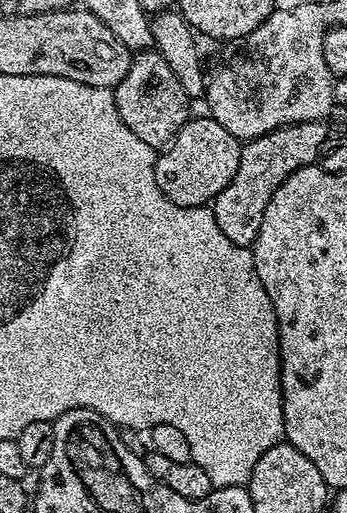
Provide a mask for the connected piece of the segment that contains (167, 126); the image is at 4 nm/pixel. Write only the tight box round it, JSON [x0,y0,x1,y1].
[112,51,191,151]

